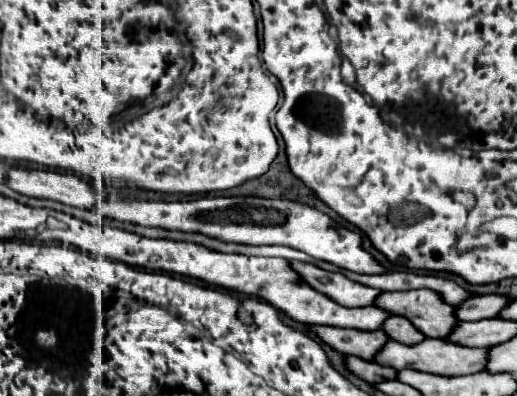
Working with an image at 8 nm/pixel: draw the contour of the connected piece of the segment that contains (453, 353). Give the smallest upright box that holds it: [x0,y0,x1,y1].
[377,337,489,377]

